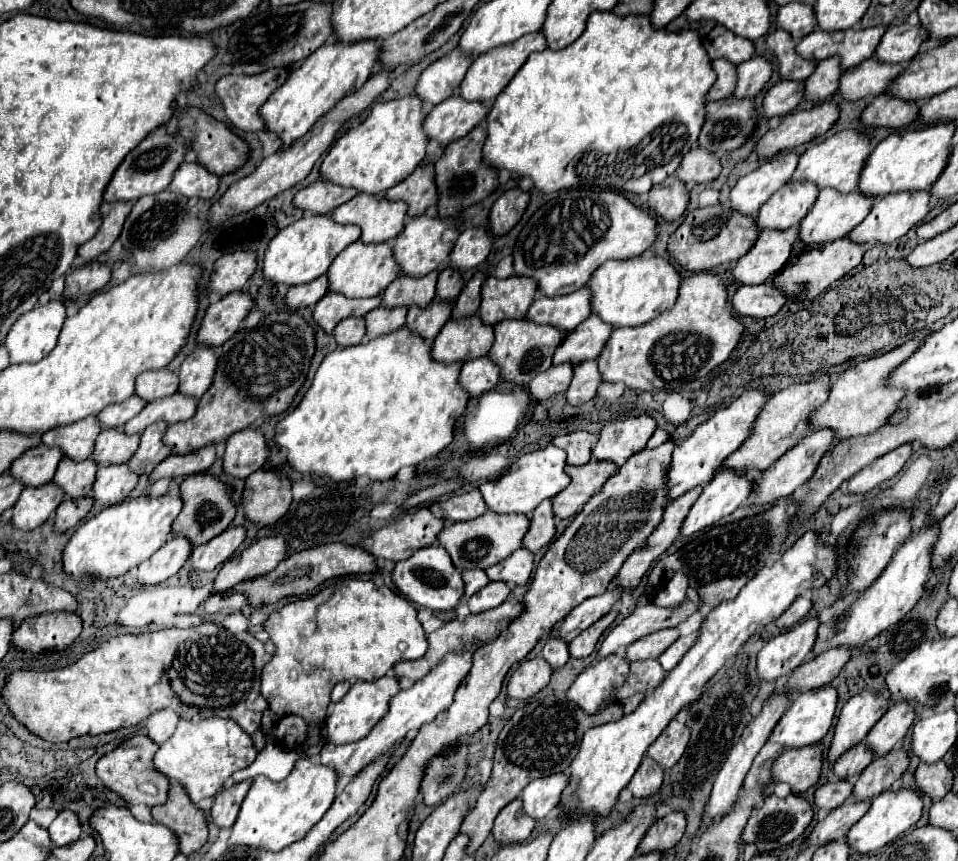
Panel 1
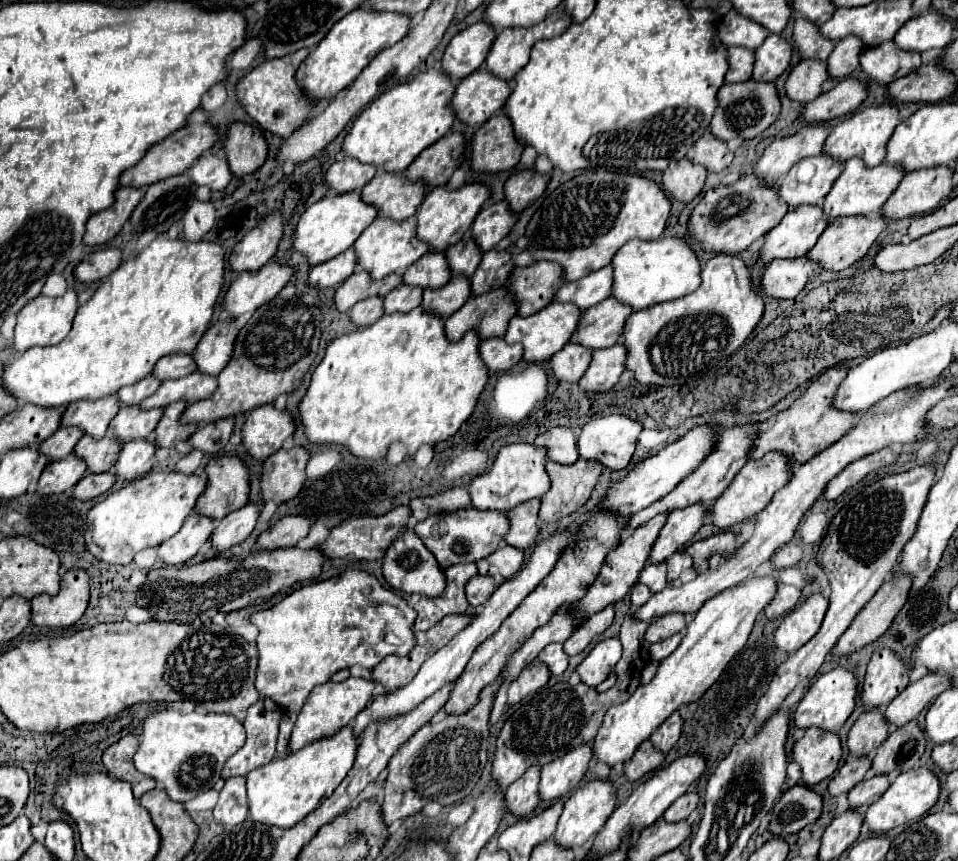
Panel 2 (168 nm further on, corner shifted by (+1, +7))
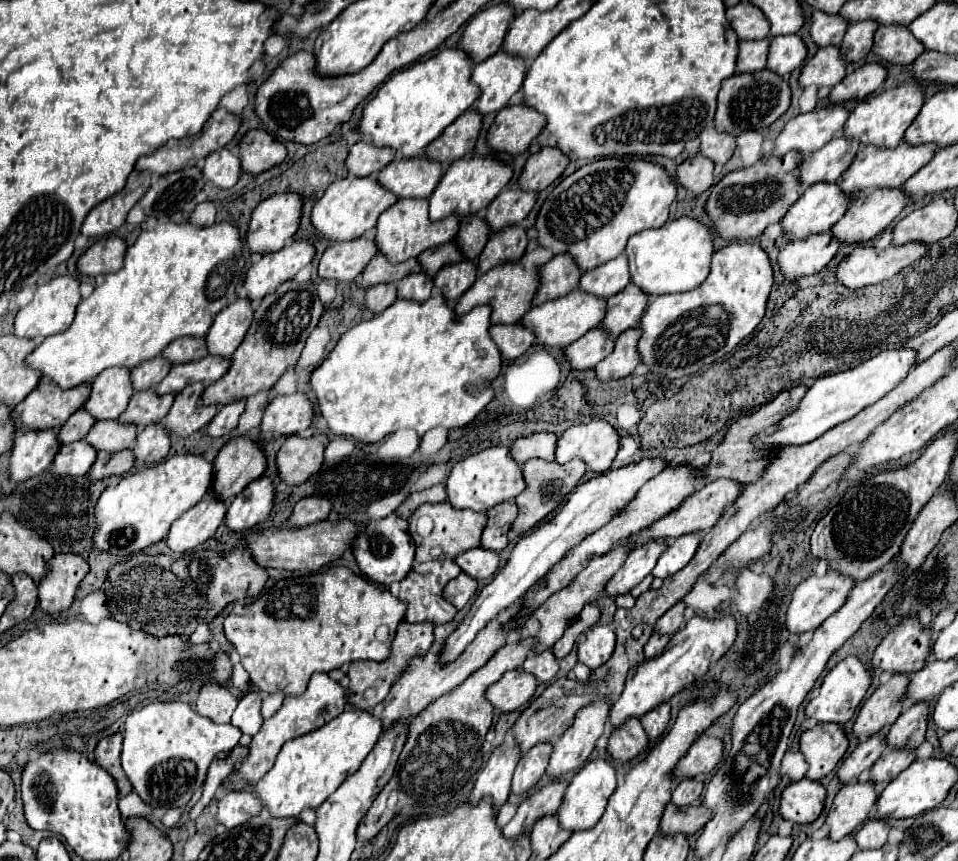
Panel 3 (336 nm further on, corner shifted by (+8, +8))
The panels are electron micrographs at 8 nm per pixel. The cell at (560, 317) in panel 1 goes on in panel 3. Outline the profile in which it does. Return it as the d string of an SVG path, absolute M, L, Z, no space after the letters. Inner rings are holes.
M621 253L617 259L603 263L593 271L585 271L579 281L579 289L595 297L607 299L629 285L627 275L627 257Z

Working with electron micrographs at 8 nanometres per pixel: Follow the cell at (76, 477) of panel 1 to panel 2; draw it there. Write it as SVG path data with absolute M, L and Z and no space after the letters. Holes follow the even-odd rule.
M84 436L76 444L74 454L88 464L88 472L108 472L114 466L114 460L118 460L120 448L122 442L114 440L114 436L104 436L102 440Z

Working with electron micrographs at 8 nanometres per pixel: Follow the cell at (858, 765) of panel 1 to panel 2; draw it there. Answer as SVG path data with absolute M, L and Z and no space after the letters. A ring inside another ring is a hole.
M880 708L866 710L850 728L848 750L854 756L872 756L876 748L888 738L890 724Z

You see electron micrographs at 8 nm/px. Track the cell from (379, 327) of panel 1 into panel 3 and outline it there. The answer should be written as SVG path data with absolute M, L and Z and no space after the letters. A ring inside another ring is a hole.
M423 273L409 275L407 279L401 279L397 283L397 297L399 299L427 301L431 297L431 291L433 291L433 279Z

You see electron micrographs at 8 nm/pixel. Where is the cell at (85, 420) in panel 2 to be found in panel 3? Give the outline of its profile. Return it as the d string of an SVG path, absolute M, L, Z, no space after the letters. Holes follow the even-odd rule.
M109 367L89 383L89 397L81 409L85 409L95 421L117 419L127 407L127 399L131 395L133 391L129 385L129 371Z

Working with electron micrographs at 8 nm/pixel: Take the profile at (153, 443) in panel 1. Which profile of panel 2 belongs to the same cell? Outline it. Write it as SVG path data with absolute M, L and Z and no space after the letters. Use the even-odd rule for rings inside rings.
M178 402L178 404L170 404L160 420L160 424L154 430L154 438L156 438L156 446L162 448L174 448L180 440L186 440L190 434L196 432L198 424L182 424L180 416L186 408L186 402Z

